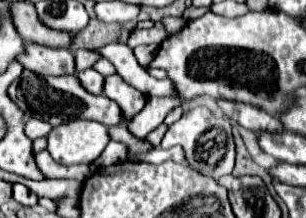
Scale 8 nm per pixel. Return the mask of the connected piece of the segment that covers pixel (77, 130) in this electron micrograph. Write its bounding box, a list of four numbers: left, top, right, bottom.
[48,120,110,164]

